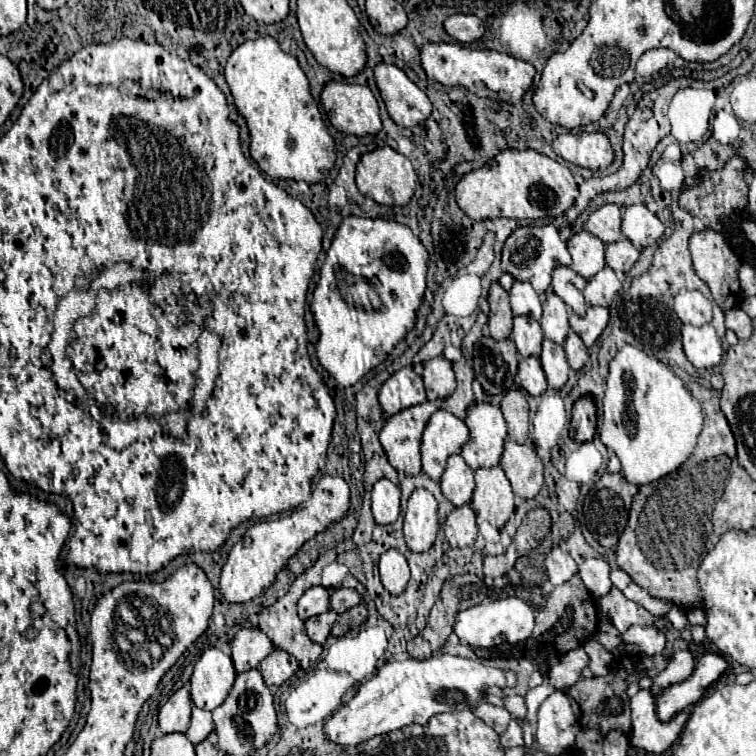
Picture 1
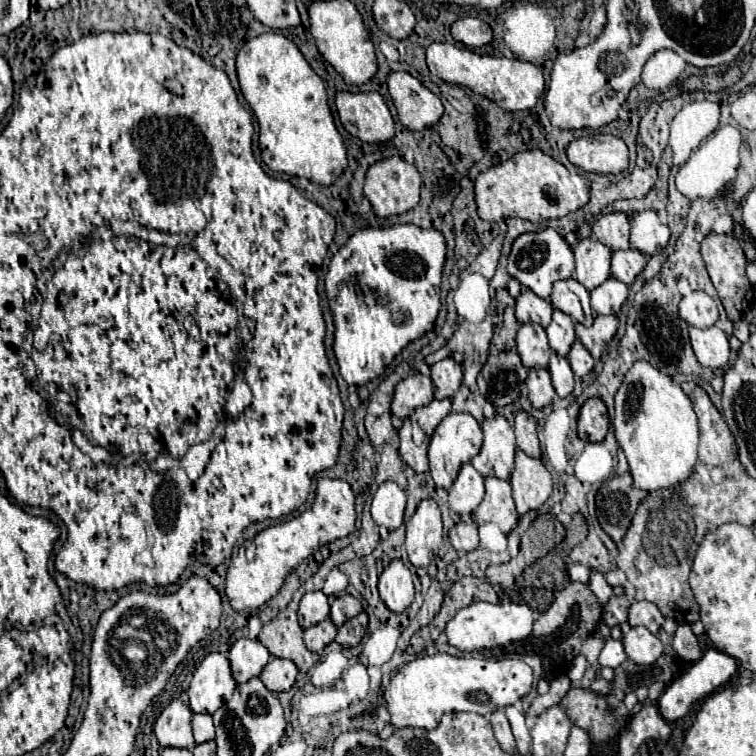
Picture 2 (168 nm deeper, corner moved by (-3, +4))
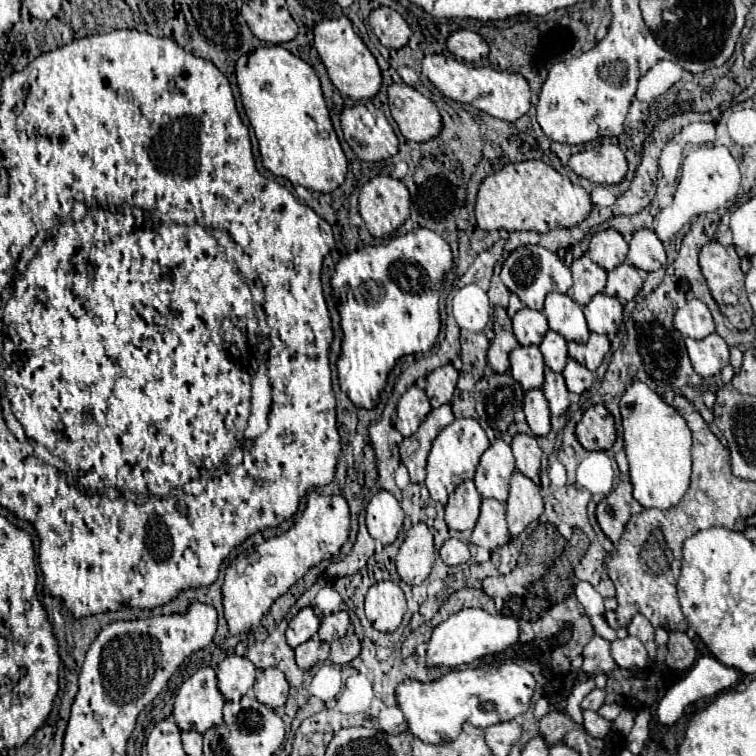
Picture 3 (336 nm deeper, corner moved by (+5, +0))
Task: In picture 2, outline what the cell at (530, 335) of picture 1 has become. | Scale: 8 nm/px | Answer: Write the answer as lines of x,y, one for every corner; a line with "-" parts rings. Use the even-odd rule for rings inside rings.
521,325
517,331
517,351
525,367
547,367
551,347
541,325

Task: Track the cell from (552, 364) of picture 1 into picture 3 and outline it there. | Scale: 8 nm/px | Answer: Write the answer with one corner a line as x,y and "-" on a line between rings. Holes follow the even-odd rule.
551,369
545,371
543,393
549,401
551,415
563,415
569,409
569,391
561,373
553,373

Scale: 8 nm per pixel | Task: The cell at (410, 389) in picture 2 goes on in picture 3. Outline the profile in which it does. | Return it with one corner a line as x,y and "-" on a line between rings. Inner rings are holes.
417,385
409,387
397,403
395,429
403,437
411,437
419,429
421,421
429,415
429,411
431,411
431,405
429,405
429,399
427,399
425,391
419,389

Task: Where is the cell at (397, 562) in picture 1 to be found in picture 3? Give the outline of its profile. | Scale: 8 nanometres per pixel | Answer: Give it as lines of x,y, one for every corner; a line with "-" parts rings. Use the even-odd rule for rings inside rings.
393,581
375,583
365,597
365,615
381,633
391,633
401,625
407,611
405,595

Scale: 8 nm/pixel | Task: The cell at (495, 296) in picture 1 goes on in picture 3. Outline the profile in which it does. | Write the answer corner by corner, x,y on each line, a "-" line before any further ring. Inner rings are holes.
495,307
493,331
495,331
495,339
489,345
487,361
495,373
507,373
509,371
509,353
517,347
517,339
511,329
511,319
503,307

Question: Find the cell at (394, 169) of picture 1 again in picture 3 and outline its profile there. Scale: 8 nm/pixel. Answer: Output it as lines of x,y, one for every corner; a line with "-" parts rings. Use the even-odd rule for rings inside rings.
377,175
359,193
359,213
373,237
391,235
409,217
411,197
403,181

